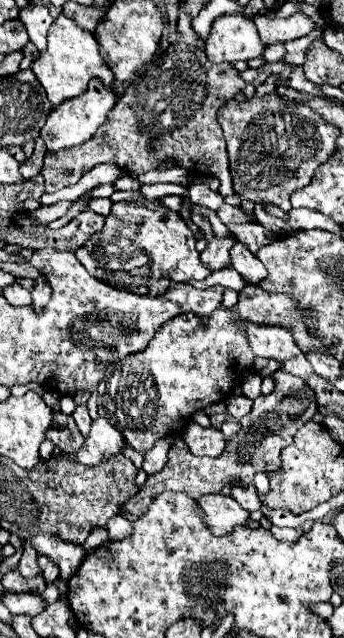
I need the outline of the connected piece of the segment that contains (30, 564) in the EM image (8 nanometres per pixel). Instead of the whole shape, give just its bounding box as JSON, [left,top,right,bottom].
[18,542,40,578]

